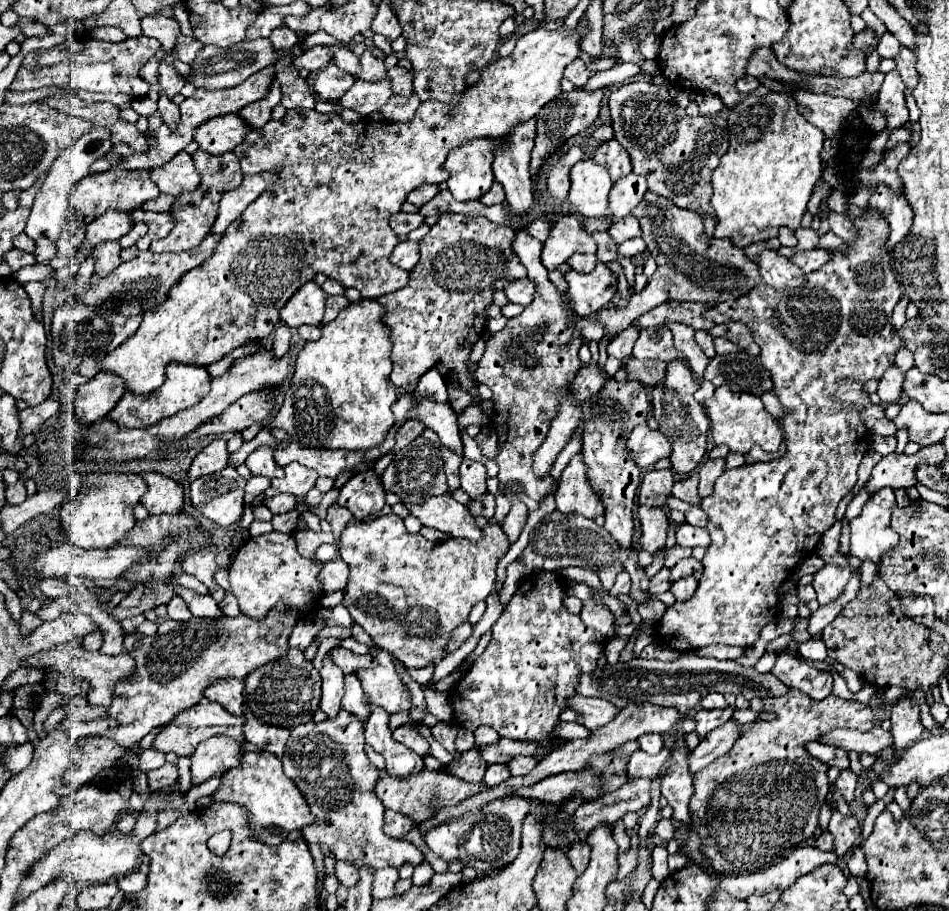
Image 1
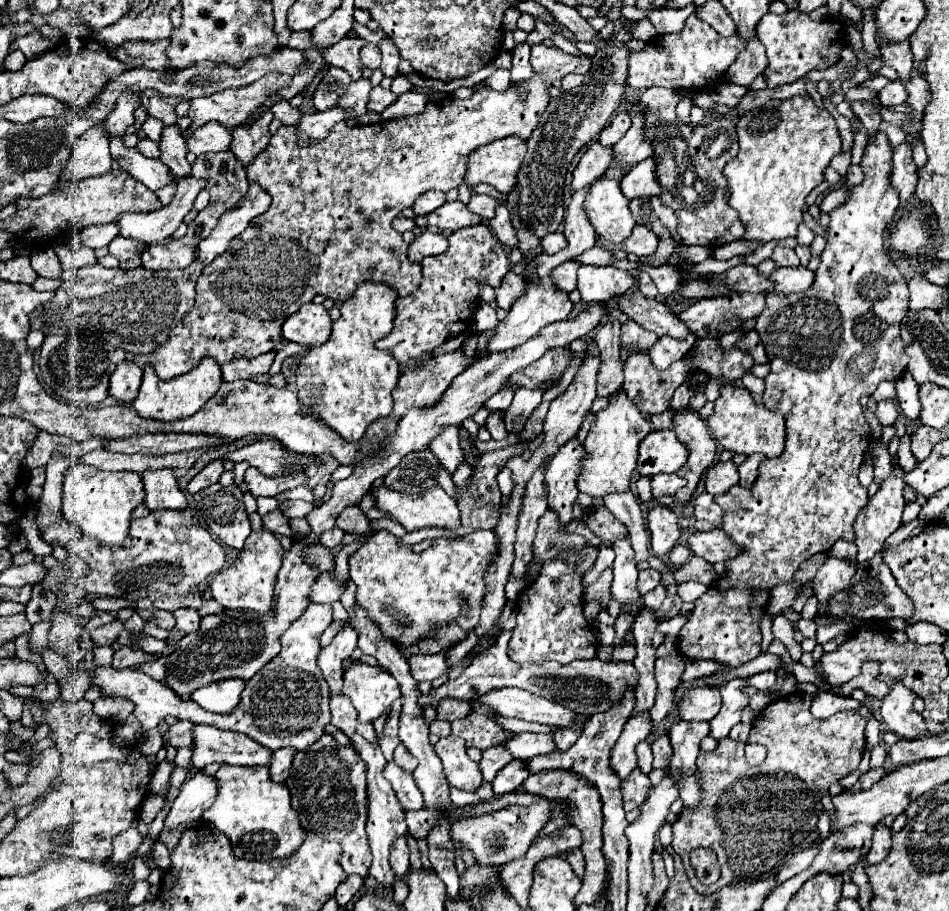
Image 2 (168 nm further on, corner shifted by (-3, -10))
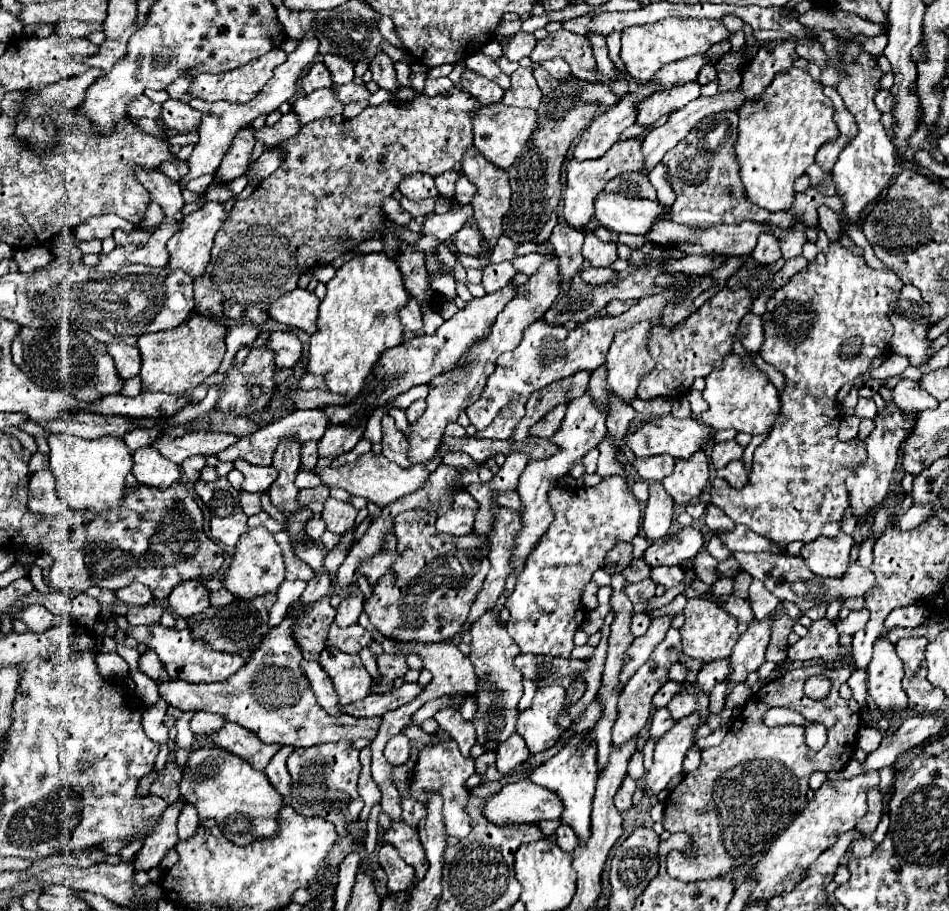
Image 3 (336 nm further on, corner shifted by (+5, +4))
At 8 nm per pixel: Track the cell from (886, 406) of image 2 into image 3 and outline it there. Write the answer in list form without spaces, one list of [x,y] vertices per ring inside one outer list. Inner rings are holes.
[[[859,398],[859,404],[855,408],[855,414],[859,418],[875,418],[877,414],[877,404],[873,398]]]

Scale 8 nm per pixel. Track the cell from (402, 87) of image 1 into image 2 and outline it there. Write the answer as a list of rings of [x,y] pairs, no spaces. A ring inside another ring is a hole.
[[[375,86],[369,94],[369,102],[367,102],[367,110],[371,112],[383,112],[389,104],[393,104],[397,100],[397,96],[391,90],[385,90],[381,86]]]

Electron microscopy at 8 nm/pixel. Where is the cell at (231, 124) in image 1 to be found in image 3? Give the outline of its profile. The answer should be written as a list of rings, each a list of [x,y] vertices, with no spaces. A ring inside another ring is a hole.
[[[167,100],[163,104],[163,112],[161,112],[163,124],[165,128],[177,130],[179,134],[187,134],[187,132],[195,132],[199,128],[199,110],[193,110],[189,104],[183,104],[179,100]]]

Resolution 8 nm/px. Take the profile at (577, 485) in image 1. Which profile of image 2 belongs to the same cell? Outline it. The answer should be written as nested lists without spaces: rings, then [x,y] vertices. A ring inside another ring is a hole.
[[[623,388],[617,390],[617,396],[611,398],[607,408],[595,414],[595,422],[585,438],[587,460],[583,462],[583,472],[579,474],[577,486],[589,496],[605,496],[611,492],[625,492],[631,488],[631,474],[637,464],[637,450],[641,440],[651,432],[651,424],[635,408],[635,402],[629,400]]]

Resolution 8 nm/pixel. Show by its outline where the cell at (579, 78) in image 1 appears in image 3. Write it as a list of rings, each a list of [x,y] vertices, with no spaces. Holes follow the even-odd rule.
[[[555,58],[555,60],[547,60],[547,62],[543,62],[541,64],[553,78],[557,78],[557,80],[565,80],[565,78],[569,78],[571,76],[571,68],[565,64],[565,60],[561,60],[561,58]]]

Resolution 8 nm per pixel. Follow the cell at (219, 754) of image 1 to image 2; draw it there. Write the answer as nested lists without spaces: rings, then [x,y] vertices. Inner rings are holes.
[[[197,772],[193,778],[189,778],[183,786],[179,796],[175,798],[167,818],[165,818],[165,828],[173,830],[179,828],[187,822],[199,820],[201,814],[211,808],[217,796],[217,784],[215,778]]]

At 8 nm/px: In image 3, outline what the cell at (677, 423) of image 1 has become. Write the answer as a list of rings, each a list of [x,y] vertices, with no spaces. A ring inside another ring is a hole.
[[[703,450],[695,452],[687,460],[675,460],[675,470],[663,480],[663,486],[677,504],[689,504],[695,496],[701,494],[709,478],[707,466],[709,464]]]

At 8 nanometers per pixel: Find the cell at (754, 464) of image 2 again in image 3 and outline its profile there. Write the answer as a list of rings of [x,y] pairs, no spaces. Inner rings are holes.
[[[743,460],[729,462],[723,470],[717,470],[717,476],[719,476],[719,478],[725,478],[725,480],[727,480],[731,486],[735,486],[735,488],[741,488],[741,486],[747,482],[747,478],[749,478]]]

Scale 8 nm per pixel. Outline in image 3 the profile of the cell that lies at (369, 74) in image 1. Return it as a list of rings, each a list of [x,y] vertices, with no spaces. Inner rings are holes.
[[[323,88],[323,90],[315,90],[299,100],[293,102],[293,110],[299,116],[301,124],[313,122],[317,118],[325,118],[325,116],[337,116],[343,114],[343,102],[339,102],[335,98],[335,88]]]

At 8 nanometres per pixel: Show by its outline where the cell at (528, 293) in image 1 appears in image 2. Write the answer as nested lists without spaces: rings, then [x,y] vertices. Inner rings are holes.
[[[513,270],[505,274],[505,278],[501,280],[501,286],[495,288],[495,302],[499,308],[507,310],[511,308],[511,304],[523,294],[523,276],[515,274]]]

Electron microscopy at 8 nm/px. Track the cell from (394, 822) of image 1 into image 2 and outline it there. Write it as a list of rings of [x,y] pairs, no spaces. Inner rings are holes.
[[[401,836],[399,840],[395,840],[395,844],[391,846],[391,868],[395,872],[397,880],[403,880],[409,872],[409,848],[407,848],[407,840],[405,836]]]

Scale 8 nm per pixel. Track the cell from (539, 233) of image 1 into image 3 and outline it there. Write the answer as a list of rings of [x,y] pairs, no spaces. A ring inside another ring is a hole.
[[[557,224],[549,236],[549,240],[555,246],[555,256],[559,260],[559,286],[569,282],[581,268],[583,256],[581,256],[581,244],[583,244],[583,232],[567,226]]]

